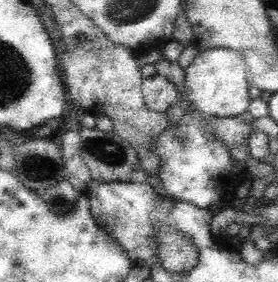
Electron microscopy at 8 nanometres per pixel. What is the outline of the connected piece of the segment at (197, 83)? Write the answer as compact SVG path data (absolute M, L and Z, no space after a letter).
M226 48L202 50L185 68L185 82L181 92L206 117L237 117L248 110L251 101L247 75L247 66L238 52Z

